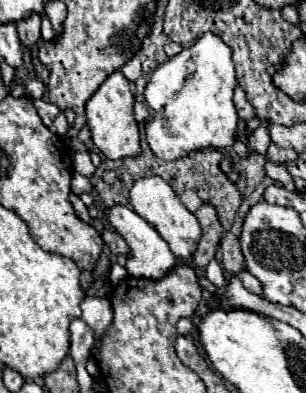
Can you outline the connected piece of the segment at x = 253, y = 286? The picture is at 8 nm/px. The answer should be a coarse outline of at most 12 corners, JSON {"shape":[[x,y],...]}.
{"shape":[[240,272],[248,292],[262,294],[262,286],[250,272]]}

